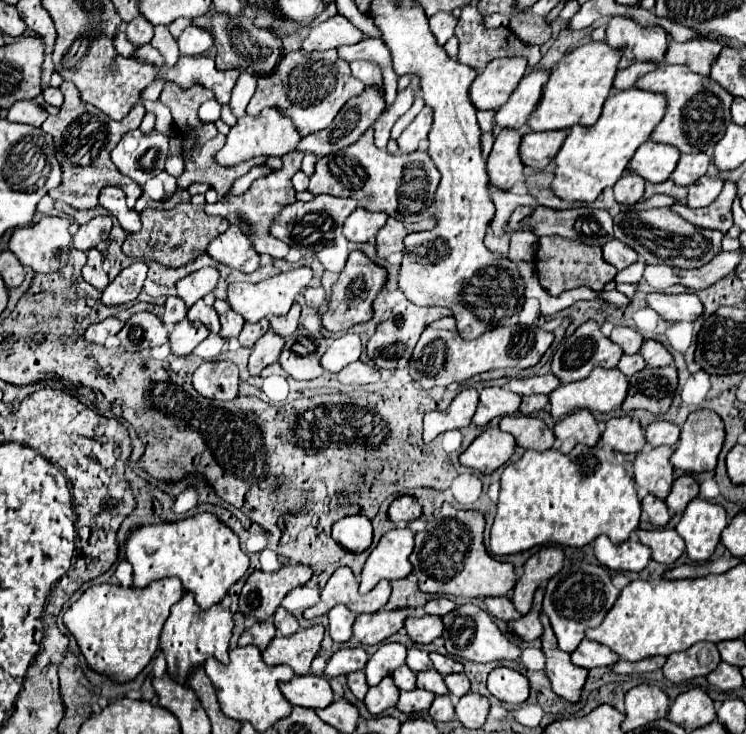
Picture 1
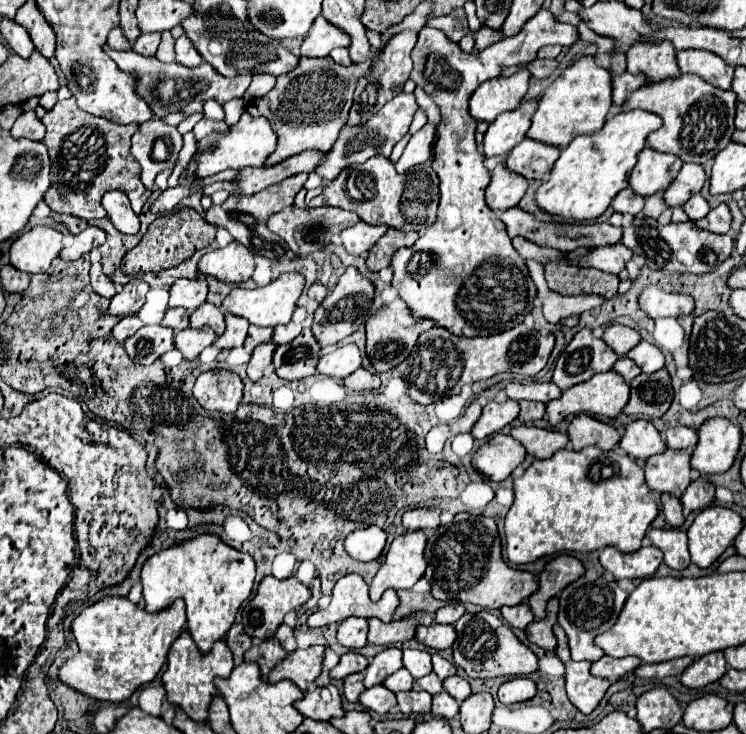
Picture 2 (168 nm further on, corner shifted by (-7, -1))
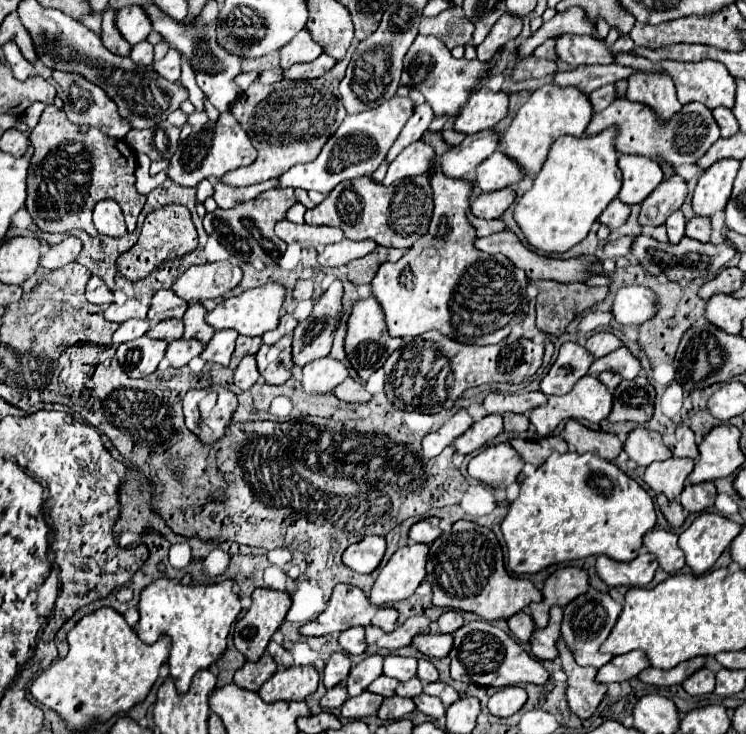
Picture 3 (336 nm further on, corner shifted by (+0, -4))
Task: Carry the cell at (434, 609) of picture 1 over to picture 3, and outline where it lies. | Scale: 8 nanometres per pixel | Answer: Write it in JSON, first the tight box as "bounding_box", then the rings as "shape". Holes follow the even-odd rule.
{"bounding_box":[437,611,463,633],"shape":[[[445,611],[439,619],[437,619],[437,629],[439,633],[455,633],[459,627],[463,627],[463,617],[457,611]]]}

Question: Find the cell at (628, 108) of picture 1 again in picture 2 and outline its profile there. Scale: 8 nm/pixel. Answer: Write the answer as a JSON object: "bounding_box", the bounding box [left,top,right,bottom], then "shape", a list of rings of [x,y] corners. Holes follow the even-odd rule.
{"bounding_box":[536,110,662,220],"shape":[[[628,110],[610,116],[596,134],[576,136],[556,160],[550,176],[536,192],[542,210],[570,220],[598,218],[612,202],[612,198],[628,186],[628,176],[636,164],[636,154],[646,146],[650,132],[662,126],[662,118],[654,112]]]}

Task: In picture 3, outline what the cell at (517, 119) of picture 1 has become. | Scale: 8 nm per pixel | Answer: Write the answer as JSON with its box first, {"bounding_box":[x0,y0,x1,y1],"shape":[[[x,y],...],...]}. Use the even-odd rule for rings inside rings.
{"bounding_box":[441,129,499,179],"shape":[[[491,129],[467,135],[463,143],[441,155],[441,171],[447,177],[461,179],[465,173],[475,171],[477,163],[481,163],[481,159],[487,159],[497,149],[497,143],[499,135]]]}

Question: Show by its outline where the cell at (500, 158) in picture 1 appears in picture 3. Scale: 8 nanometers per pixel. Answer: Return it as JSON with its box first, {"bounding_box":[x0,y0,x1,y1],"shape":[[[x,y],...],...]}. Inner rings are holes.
{"bounding_box":[471,187,515,219],"shape":[[[509,187],[493,193],[481,193],[471,203],[471,213],[481,219],[499,219],[513,201],[515,201],[515,191]]]}

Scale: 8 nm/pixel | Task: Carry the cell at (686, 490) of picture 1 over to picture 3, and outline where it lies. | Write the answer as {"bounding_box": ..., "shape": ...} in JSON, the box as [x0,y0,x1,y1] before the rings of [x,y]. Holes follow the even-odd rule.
{"bounding_box":[679,481,717,513],"shape":[[[707,481],[699,485],[687,485],[679,499],[689,513],[703,513],[715,505],[715,497],[717,497],[715,483]]]}

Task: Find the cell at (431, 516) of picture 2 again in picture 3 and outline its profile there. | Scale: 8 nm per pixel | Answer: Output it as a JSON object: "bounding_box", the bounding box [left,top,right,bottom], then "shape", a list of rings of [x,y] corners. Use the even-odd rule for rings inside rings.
{"bounding_box":[409,517,441,543],"shape":[[[427,517],[419,523],[415,523],[409,531],[409,539],[413,543],[433,543],[439,535],[441,535],[441,529],[439,529],[437,517]]]}

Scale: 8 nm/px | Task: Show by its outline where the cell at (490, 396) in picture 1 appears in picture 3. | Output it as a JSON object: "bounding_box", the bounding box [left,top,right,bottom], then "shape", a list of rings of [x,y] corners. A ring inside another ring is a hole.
{"bounding_box":[453,415,503,455],"shape":[[[487,415],[481,421],[473,423],[473,427],[469,427],[469,431],[465,431],[461,437],[457,437],[453,447],[459,455],[469,455],[491,443],[501,433],[501,429],[503,429],[501,415]]]}

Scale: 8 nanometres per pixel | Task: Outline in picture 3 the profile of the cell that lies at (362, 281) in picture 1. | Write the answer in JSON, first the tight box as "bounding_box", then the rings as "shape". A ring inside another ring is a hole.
{"bounding_box":[293,281,341,367],"shape":[[[341,281],[333,285],[317,299],[311,315],[301,321],[293,331],[293,365],[303,367],[315,359],[327,357],[333,343],[333,333],[341,321]]]}

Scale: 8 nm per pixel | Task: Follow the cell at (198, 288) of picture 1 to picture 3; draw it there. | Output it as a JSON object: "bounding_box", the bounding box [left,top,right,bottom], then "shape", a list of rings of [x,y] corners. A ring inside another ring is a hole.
{"bounding_box":[149,289,187,323],"shape":[[[161,289],[153,295],[151,305],[149,305],[149,319],[159,323],[167,319],[181,319],[187,309],[187,303],[181,297],[175,297],[169,289]]]}

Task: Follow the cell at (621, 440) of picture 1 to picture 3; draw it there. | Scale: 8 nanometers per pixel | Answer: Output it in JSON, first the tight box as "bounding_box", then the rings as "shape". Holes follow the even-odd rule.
{"bounding_box":[623,427,673,467],"shape":[[[645,427],[633,429],[629,433],[623,449],[637,465],[643,465],[643,467],[651,465],[653,461],[665,461],[665,459],[673,457],[671,449],[663,443],[661,435],[657,431],[645,429]]]}

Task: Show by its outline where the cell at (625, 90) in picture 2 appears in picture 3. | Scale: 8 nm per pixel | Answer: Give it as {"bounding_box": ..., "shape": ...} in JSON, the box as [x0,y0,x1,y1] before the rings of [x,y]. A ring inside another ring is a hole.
{"bounding_box":[589,85,615,111],"shape":[[[605,85],[605,87],[601,87],[589,95],[593,111],[605,109],[613,99],[615,99],[615,85]]]}

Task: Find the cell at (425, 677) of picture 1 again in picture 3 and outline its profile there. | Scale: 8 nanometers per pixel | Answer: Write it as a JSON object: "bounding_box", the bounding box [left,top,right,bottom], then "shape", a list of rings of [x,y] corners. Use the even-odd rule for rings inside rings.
{"bounding_box":[397,677,423,698],"shape":[[[413,677],[413,679],[405,681],[405,683],[399,683],[399,685],[397,685],[397,691],[409,691],[409,693],[405,693],[405,695],[401,695],[401,697],[413,698],[417,695],[421,695],[423,686],[417,677]]]}

